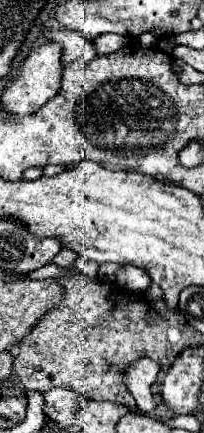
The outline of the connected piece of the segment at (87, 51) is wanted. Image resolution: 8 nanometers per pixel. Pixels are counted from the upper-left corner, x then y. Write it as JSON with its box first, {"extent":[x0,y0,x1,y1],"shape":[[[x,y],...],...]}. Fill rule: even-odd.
{"extent":[48,30,98,66],"shape":[[[76,30],[48,32],[48,38],[62,44],[62,48],[64,48],[64,66],[68,66],[74,60],[90,62],[92,58],[98,56],[94,44],[88,38],[84,38],[84,34],[80,34]]]}

